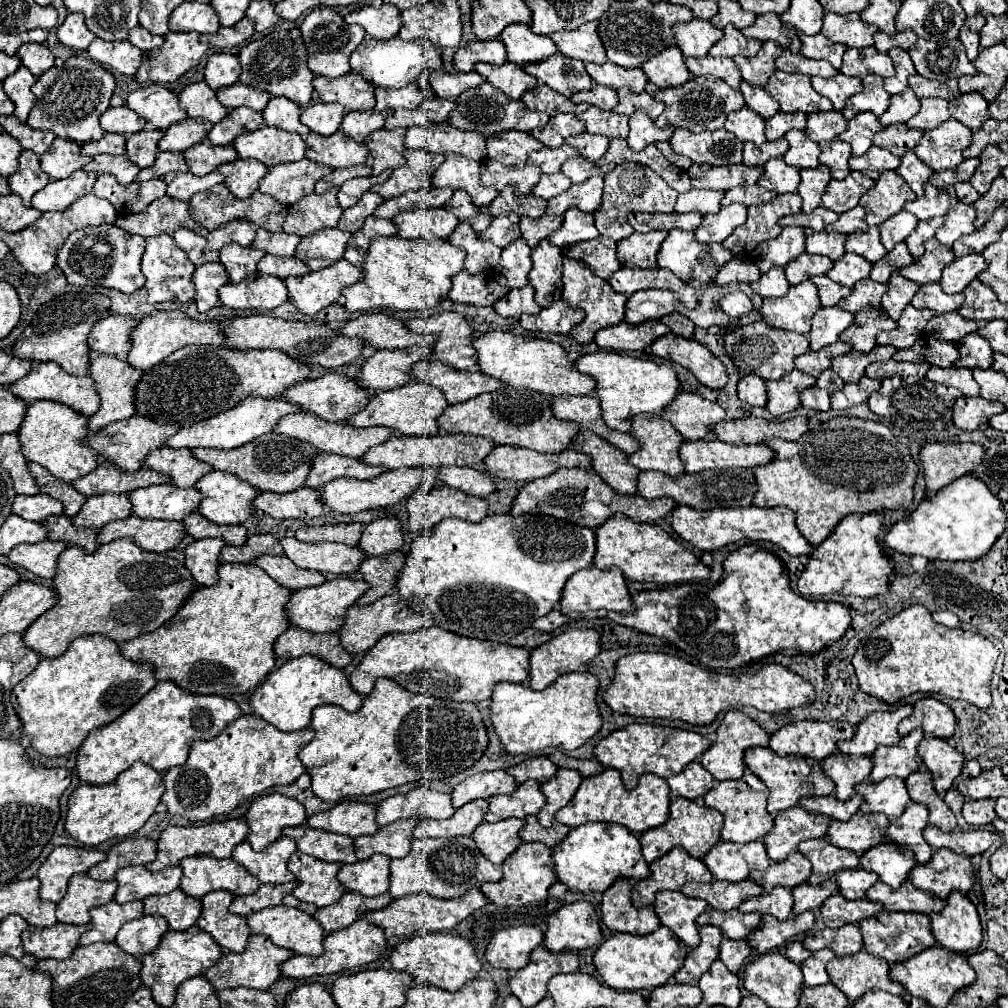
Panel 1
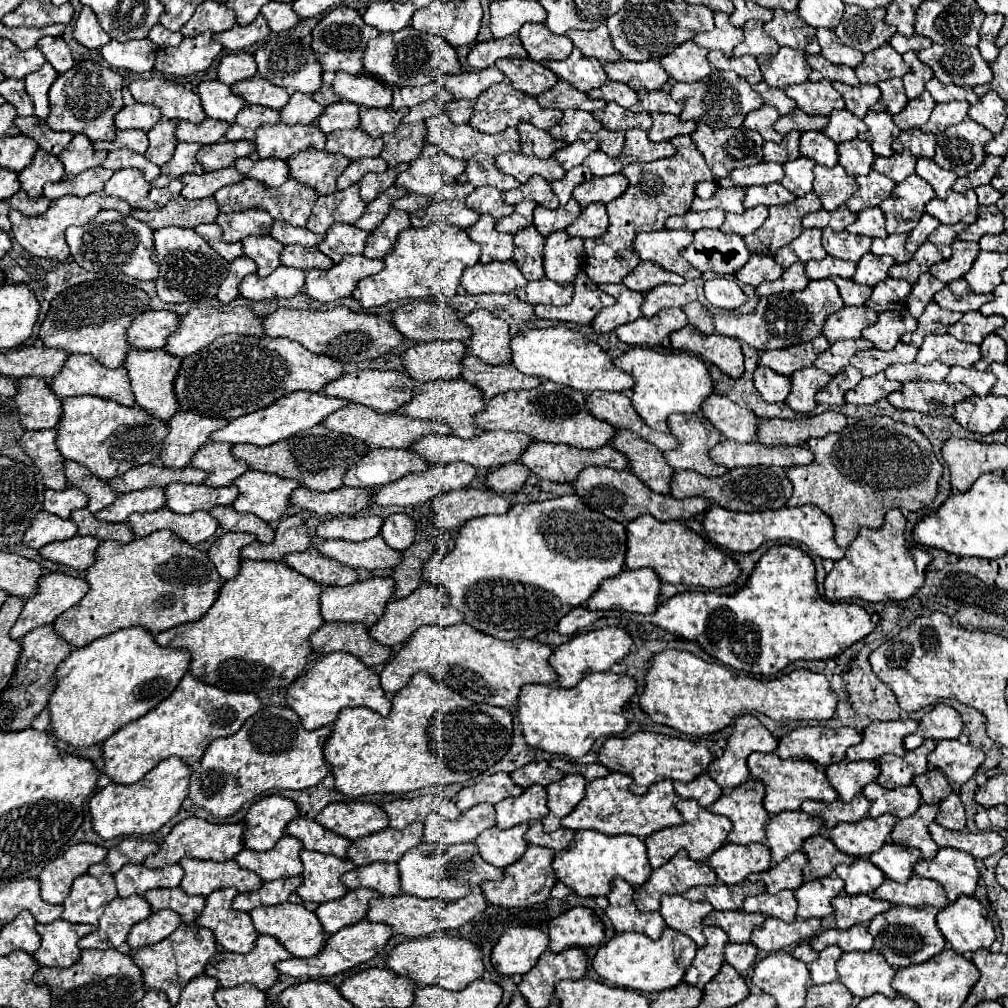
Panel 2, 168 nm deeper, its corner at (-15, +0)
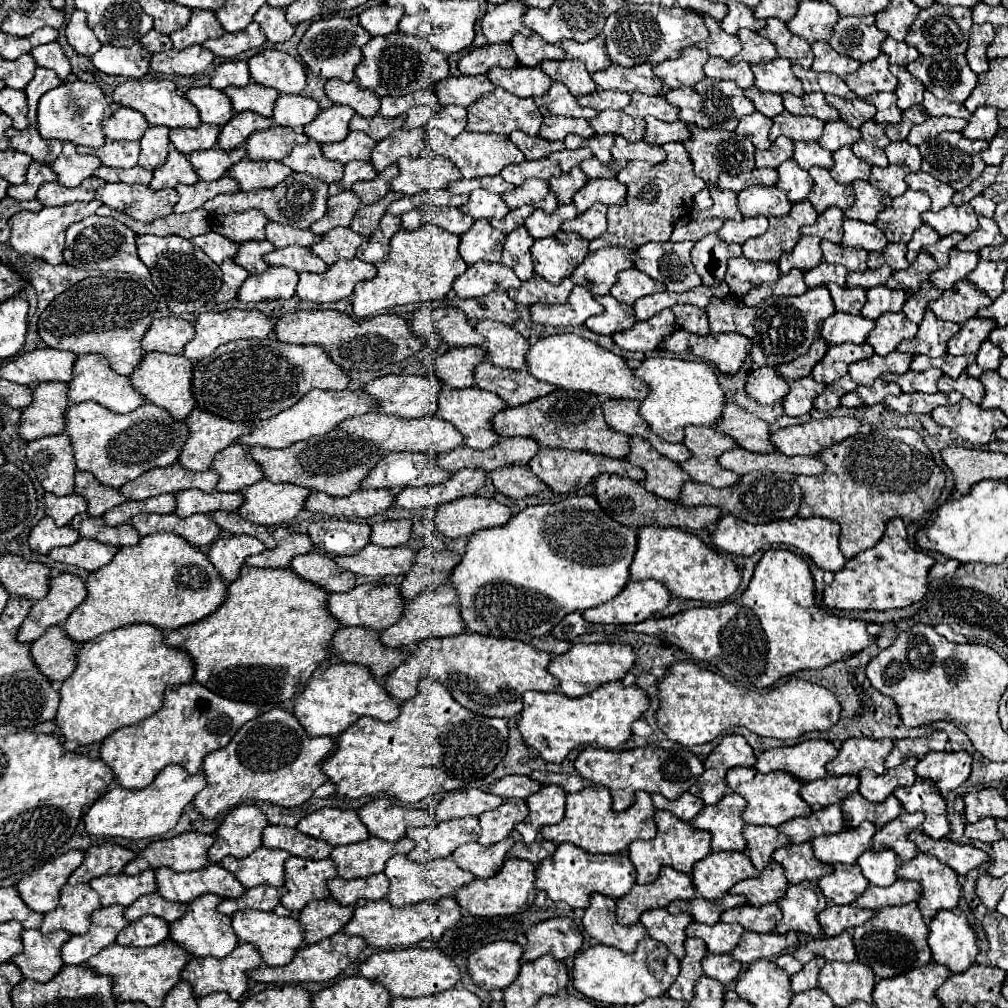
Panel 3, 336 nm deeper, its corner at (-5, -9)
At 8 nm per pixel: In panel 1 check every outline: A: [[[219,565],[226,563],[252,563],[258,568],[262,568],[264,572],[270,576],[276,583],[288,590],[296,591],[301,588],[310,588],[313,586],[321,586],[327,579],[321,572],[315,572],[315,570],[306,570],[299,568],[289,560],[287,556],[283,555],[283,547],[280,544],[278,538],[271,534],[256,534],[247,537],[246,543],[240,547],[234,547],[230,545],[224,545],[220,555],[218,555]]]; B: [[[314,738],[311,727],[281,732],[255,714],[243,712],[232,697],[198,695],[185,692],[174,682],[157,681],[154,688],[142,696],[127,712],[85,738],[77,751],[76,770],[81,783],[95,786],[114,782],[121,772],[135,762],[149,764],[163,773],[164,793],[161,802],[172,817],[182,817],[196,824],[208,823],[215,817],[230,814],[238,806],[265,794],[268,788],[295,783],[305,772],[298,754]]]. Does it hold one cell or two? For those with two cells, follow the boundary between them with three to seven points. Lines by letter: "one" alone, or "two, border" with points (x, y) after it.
A: two, border (282, 555), (262, 554), (250, 562)
B: two, border (242, 711), (214, 737), (206, 740), (197, 739), (189, 748), (185, 761), (163, 773)

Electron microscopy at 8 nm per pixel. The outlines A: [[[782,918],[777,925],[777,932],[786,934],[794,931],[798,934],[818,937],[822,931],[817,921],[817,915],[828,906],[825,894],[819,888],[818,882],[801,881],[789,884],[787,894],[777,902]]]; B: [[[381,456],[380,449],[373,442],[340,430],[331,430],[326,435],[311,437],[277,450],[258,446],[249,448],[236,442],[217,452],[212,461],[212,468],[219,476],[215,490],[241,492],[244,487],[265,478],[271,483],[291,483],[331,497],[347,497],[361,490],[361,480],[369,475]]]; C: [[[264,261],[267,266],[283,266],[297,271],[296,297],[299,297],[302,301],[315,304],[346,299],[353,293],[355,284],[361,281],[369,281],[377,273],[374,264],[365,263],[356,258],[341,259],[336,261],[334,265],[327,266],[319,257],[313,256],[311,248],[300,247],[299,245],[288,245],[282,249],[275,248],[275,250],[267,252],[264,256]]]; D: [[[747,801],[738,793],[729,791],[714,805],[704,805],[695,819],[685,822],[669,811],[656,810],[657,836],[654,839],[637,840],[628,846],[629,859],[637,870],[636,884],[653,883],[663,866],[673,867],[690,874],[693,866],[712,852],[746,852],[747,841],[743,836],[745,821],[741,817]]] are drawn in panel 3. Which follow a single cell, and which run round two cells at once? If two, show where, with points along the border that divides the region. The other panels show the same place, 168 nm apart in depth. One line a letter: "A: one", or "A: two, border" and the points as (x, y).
A: one
B: two, border (250, 448), (245, 455), (260, 468), (264, 477)
C: two, border (328, 266), (320, 273), (307, 271), (298, 273)
D: two, border (690, 821), (696, 828), (702, 828), (710, 834), (712, 851)

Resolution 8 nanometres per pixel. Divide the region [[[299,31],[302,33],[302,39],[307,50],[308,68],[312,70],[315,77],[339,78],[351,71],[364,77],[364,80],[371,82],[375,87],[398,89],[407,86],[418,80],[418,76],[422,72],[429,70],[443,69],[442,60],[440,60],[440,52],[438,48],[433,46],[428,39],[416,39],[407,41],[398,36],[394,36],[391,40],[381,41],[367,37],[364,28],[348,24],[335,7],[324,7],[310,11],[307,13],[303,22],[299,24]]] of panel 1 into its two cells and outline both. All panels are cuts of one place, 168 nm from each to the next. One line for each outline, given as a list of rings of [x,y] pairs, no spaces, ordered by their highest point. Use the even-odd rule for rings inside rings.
[[[335,7],[312,10],[299,25],[307,50],[308,68],[312,70],[315,77],[339,78],[351,72],[350,55],[367,37],[364,28],[346,23]]]
[[[398,36],[391,40],[381,41],[365,37],[356,50],[350,55],[351,71],[364,77],[375,87],[398,89],[418,80],[422,72],[443,69],[438,48],[428,39],[407,41]]]

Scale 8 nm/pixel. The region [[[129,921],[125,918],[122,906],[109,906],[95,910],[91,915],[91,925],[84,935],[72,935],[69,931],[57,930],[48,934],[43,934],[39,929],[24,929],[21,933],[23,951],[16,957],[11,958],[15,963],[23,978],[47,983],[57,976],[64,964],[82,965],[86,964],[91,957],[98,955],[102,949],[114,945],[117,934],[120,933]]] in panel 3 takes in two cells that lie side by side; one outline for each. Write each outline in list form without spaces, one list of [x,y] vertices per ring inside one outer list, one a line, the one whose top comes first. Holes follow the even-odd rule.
[[[101,906],[92,913],[91,925],[87,932],[84,935],[72,935],[71,939],[61,947],[64,964],[86,964],[102,949],[114,945],[117,934],[129,923],[122,906]]]
[[[24,929],[21,933],[23,951],[11,958],[23,978],[47,983],[57,976],[64,965],[61,947],[71,939],[69,931],[57,930],[43,934],[39,929]]]

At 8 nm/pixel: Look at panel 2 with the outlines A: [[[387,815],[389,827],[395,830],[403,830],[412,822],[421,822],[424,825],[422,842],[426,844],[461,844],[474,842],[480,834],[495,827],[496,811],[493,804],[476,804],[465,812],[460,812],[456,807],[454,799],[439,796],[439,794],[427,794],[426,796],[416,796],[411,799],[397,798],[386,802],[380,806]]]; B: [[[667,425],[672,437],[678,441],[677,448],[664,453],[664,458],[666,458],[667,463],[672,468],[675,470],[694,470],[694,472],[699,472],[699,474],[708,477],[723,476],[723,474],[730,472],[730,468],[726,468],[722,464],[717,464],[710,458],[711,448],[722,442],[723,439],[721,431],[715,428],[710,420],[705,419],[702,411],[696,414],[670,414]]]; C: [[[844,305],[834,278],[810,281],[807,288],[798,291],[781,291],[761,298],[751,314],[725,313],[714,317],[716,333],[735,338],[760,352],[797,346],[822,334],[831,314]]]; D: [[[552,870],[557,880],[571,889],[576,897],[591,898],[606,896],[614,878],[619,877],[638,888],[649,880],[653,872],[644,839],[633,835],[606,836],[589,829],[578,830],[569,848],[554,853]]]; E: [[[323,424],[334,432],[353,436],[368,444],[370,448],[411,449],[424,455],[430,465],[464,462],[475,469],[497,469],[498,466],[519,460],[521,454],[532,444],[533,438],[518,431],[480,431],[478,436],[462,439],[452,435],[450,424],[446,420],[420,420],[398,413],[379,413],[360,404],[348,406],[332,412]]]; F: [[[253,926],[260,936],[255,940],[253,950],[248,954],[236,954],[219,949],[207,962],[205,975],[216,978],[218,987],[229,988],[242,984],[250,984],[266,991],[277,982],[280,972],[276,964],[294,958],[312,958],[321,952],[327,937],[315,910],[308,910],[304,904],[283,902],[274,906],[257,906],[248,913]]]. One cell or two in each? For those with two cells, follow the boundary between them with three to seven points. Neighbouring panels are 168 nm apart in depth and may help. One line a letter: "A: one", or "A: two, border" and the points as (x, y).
A: two, border (461, 813), (454, 818), (448, 819), (439, 813), (431, 812), (422, 823)
B: one
C: one
D: one
E: two, border (451, 435), (427, 434), (417, 439), (410, 448)
F: two, border (260, 935), (267, 933), (273, 936), (292, 956)

